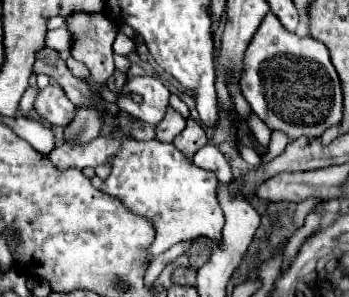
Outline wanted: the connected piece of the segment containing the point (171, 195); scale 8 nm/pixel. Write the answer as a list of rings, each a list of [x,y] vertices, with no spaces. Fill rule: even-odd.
[[[120,124],[108,136],[96,138],[84,146],[62,144],[54,148],[48,158],[58,170],[77,168],[77,164],[110,164],[112,170],[102,184],[102,192],[118,198],[130,212],[144,216],[152,222],[156,230],[154,242],[148,246],[150,262],[166,252],[170,246],[200,236],[220,240],[220,230],[224,226],[224,214],[214,196],[212,184],[218,184],[216,174],[198,168],[190,162],[174,144],[162,144],[158,140],[136,140],[122,132]]]

